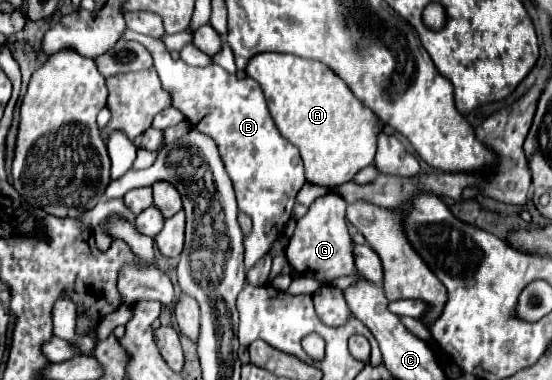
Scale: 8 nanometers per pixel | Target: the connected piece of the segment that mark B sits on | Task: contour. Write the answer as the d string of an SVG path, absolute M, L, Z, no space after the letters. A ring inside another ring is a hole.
M136 32L134 40L144 44L152 54L162 86L172 94L172 106L176 106L194 128L214 138L234 184L238 208L246 212L254 224L252 234L244 238L244 264L246 270L250 270L266 255L274 238L282 234L284 224L292 218L294 198L306 182L298 148L286 142L278 132L266 108L262 88L250 76L238 80L220 66L190 68L182 60L174 60L162 40Z

